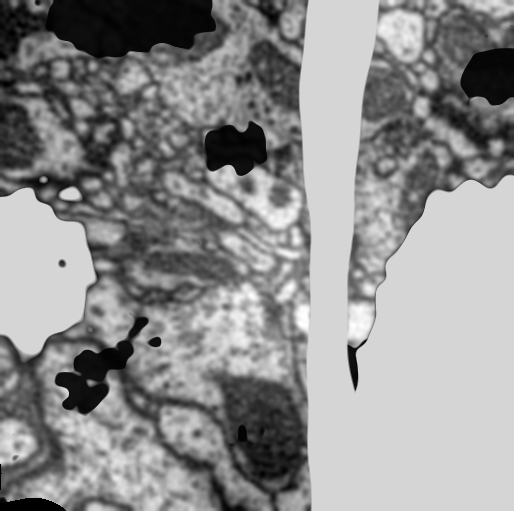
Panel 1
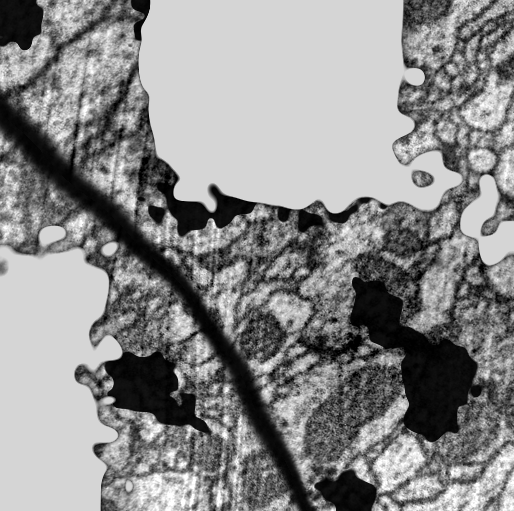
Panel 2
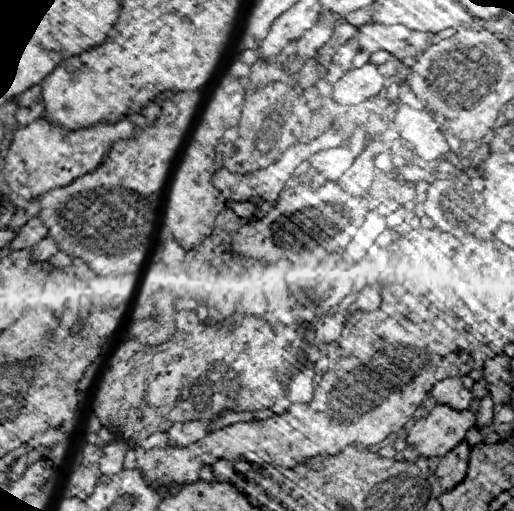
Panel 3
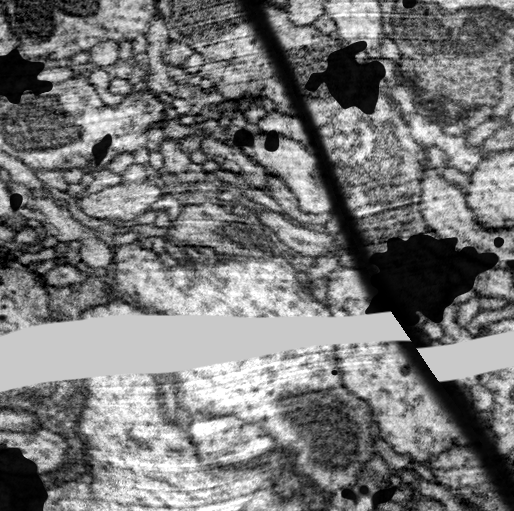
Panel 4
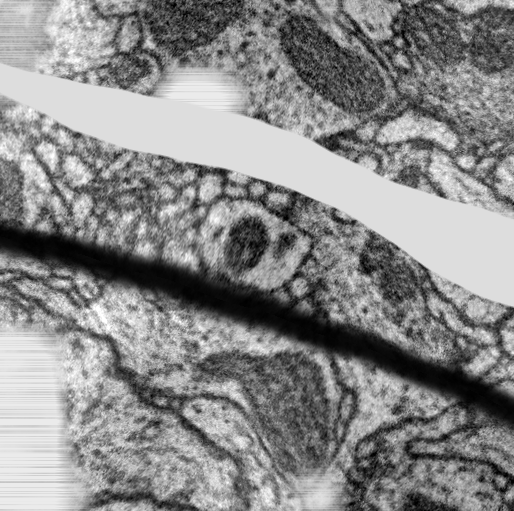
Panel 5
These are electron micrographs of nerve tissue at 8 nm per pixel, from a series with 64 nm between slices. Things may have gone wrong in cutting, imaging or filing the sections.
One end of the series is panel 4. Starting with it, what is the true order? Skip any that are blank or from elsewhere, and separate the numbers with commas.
4, 1, 5, 2, 3

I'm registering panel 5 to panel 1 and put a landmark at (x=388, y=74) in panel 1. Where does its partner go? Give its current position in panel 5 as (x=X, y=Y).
(x=363, y=57)

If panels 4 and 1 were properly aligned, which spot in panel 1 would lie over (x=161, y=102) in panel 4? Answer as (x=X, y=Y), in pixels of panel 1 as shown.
(x=126, y=128)

